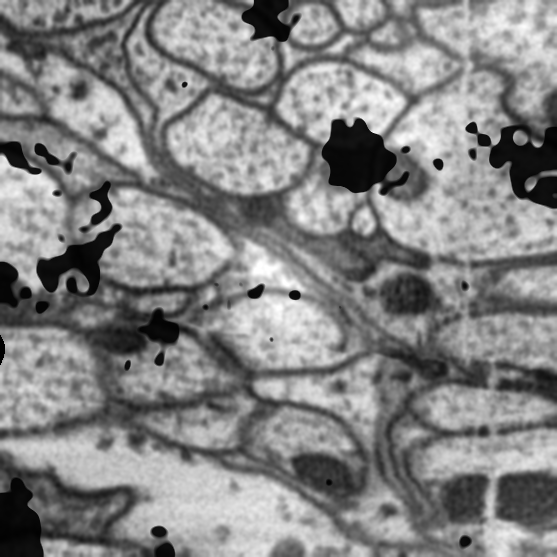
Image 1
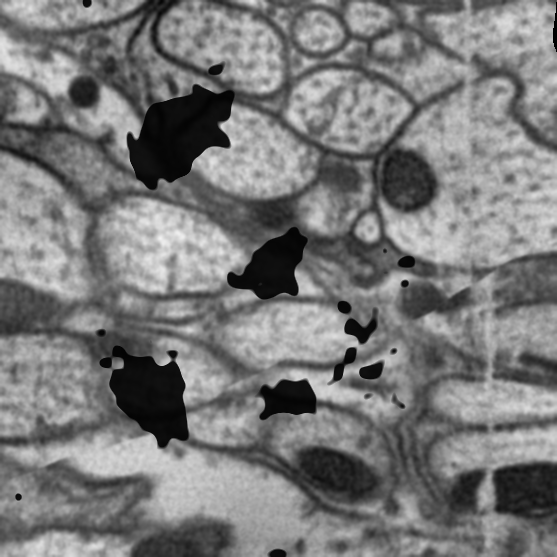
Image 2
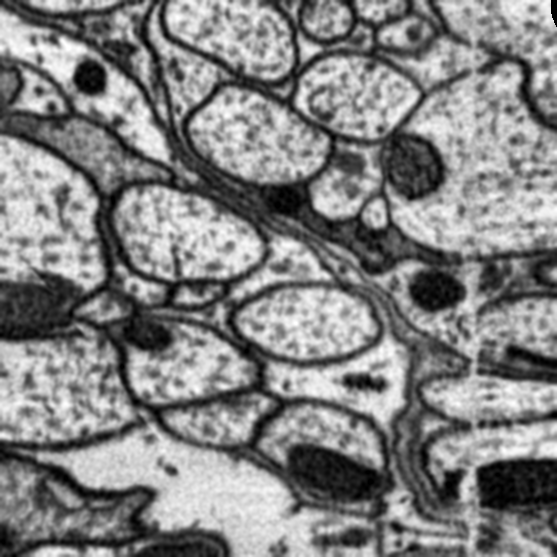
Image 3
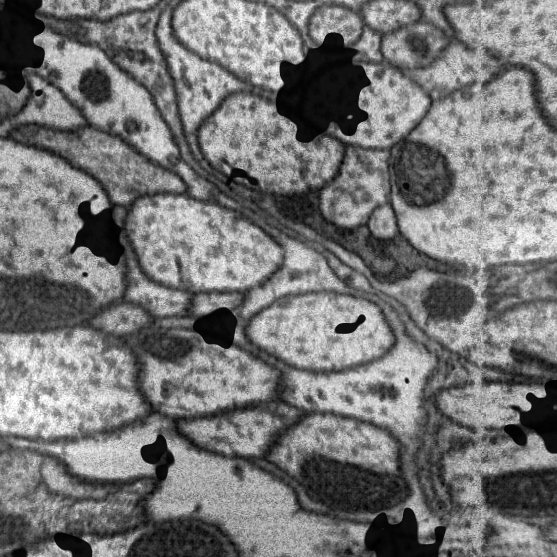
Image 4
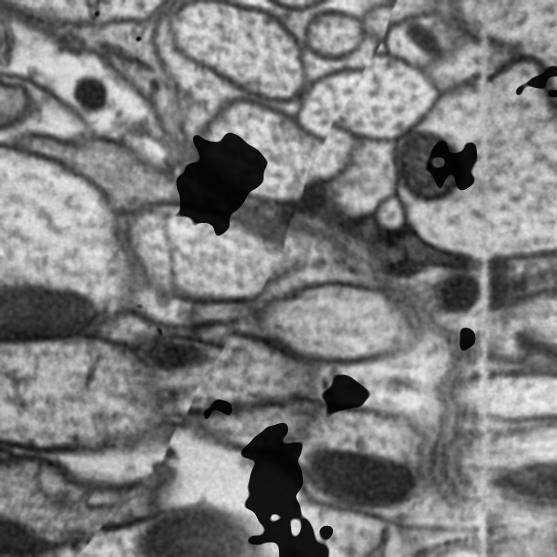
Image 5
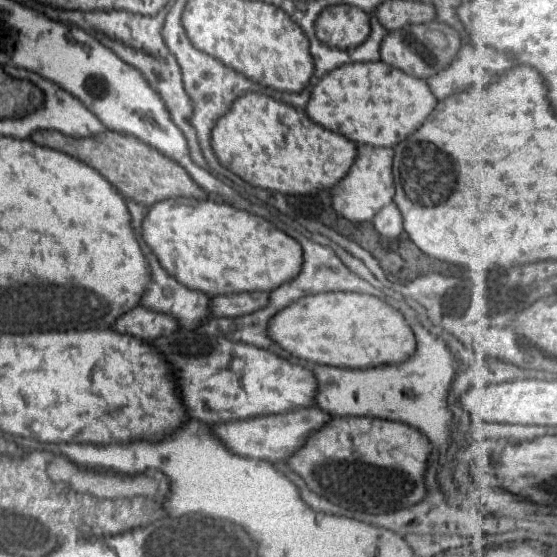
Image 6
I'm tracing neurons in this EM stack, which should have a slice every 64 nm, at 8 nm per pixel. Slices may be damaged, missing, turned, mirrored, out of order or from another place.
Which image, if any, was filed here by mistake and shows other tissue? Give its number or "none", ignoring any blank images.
none

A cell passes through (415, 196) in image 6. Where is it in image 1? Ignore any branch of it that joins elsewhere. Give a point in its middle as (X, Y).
(458, 179)

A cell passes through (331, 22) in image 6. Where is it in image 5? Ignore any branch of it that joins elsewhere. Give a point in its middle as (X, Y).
(331, 35)

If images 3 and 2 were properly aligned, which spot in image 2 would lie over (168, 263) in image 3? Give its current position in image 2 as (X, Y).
(162, 277)

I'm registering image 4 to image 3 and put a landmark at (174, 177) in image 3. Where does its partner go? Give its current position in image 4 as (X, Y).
(179, 186)

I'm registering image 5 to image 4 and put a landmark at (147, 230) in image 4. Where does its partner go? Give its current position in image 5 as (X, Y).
(142, 238)

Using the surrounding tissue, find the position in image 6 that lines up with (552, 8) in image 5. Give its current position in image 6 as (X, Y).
(547, 16)

